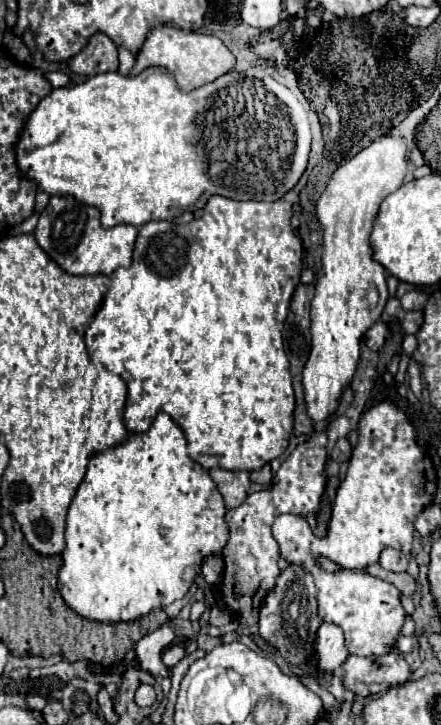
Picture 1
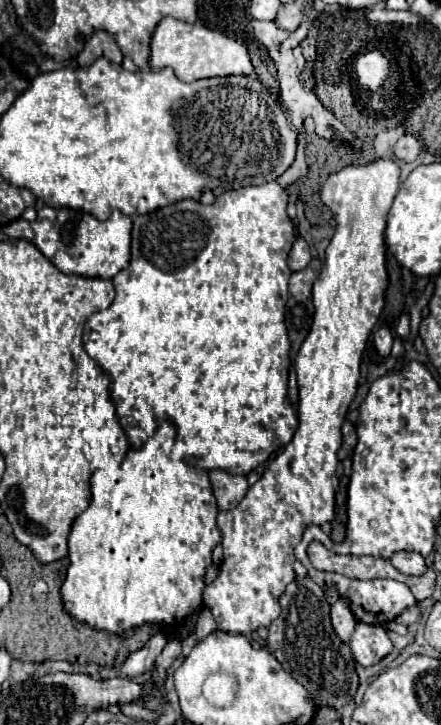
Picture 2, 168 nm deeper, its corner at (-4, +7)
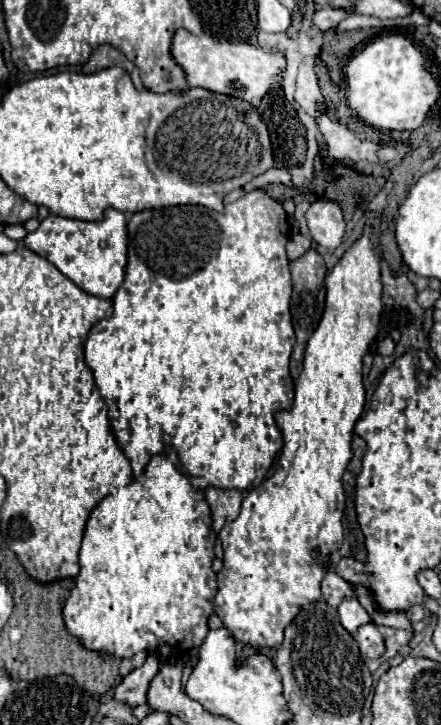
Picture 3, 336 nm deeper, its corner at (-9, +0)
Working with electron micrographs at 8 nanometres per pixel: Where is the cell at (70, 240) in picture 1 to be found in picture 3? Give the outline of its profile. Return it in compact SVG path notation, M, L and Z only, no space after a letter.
M106 208L102 220L86 222L50 214L40 222L38 230L24 238L24 246L50 260L78 288L98 298L112 298L124 280L126 268L126 216L114 208Z

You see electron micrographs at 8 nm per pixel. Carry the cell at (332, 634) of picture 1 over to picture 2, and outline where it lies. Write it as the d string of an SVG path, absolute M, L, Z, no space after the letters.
M337 601L333 607L331 607L331 619L333 619L333 629L337 633L337 637L347 643L357 621L353 617L353 613L349 613L349 607L345 605L345 601Z

